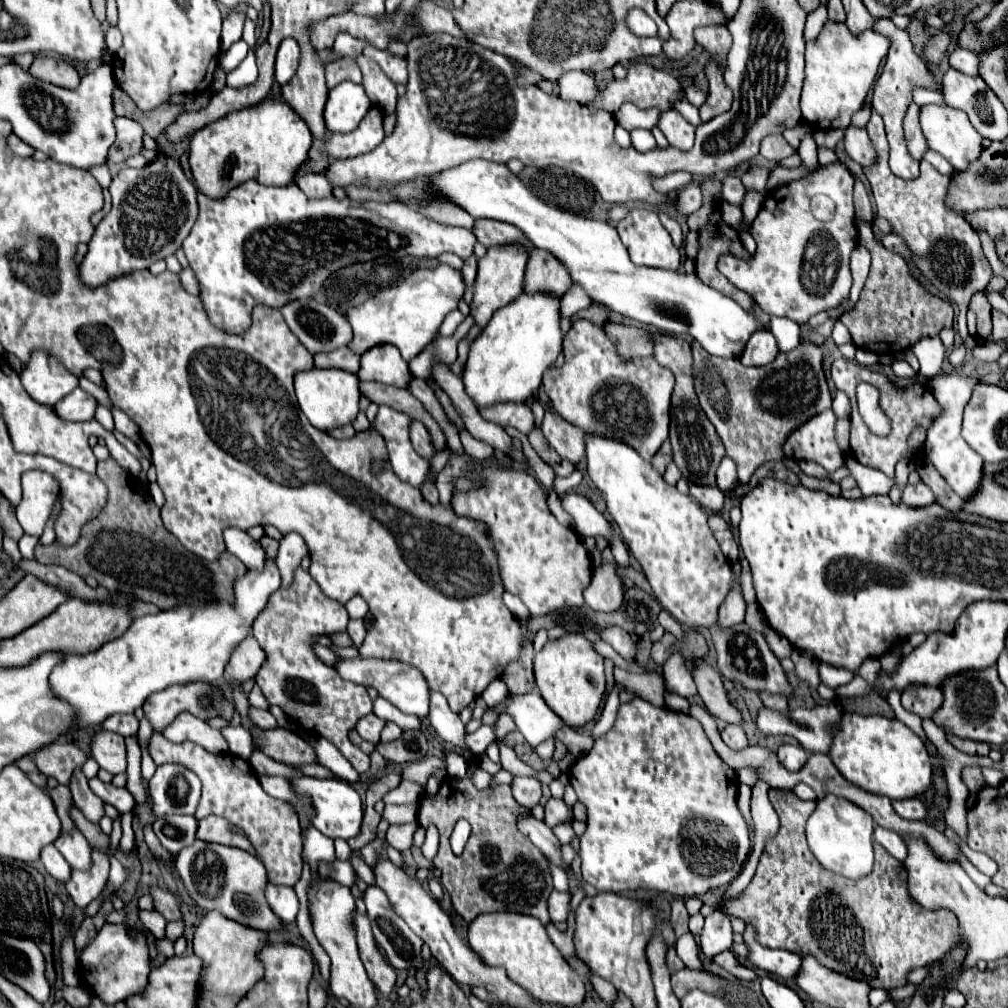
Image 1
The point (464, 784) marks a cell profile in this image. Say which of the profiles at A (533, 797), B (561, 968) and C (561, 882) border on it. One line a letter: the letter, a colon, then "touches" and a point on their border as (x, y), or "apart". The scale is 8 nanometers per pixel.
A: touches (516, 800)
B: touches (511, 912)
C: touches (551, 877)

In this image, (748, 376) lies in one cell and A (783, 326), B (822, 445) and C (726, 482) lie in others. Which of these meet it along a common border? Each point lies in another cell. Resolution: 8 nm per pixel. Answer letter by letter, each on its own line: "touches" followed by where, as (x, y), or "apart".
A: touches (789, 351)
B: touches (799, 427)
C: touches (736, 466)

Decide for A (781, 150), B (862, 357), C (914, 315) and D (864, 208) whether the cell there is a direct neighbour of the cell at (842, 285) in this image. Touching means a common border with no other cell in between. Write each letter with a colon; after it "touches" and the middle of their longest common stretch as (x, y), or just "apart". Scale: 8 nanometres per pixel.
A: apart
B: apart
C: touches (857, 230)
D: touches (852, 198)

